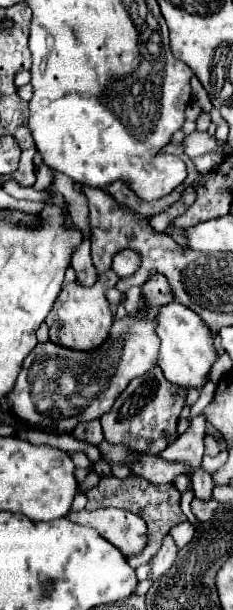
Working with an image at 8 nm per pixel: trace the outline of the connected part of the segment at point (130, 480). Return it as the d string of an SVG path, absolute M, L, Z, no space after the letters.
M128 475L124 479L108 477L108 479L100 479L98 487L86 491L86 495L88 495L86 511L94 511L94 509L100 509L100 507L120 507L120 509L126 509L126 511L140 515L146 521L146 525L148 525L146 547L138 555L126 557L126 561L130 565L134 565L134 569L140 567L140 565L146 565L150 561L150 557L154 557L154 553L158 553L158 549L160 549L160 545L162 545L164 537L168 535L172 525L186 521L186 515L180 509L180 493L172 483L154 485L154 483L150 483L150 481L146 481L144 477L138 477L138 475Z

